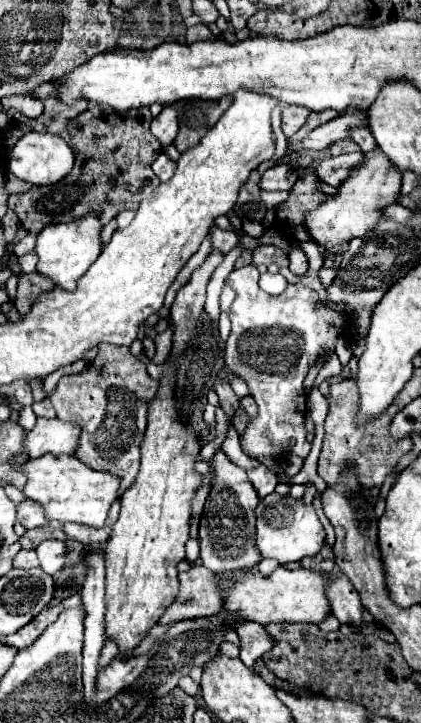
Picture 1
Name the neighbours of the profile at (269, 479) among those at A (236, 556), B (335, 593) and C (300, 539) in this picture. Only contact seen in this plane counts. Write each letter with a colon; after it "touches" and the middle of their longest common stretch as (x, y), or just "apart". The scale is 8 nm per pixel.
A: touches (252, 485)
B: apart
C: touches (266, 496)

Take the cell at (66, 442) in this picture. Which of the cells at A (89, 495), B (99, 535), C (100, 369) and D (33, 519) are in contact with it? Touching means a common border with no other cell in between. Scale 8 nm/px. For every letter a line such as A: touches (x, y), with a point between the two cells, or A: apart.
A: touches (52, 454)
B: apart
C: touches (74, 425)
D: apart

